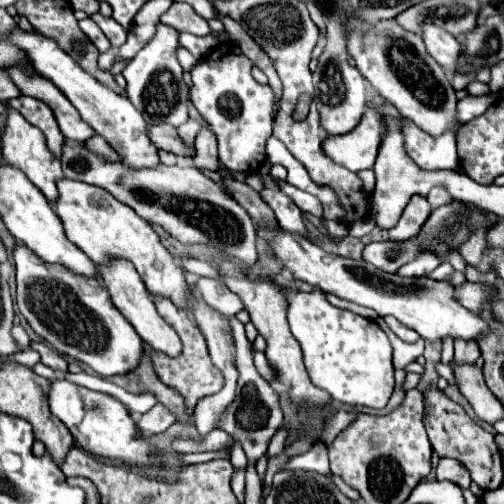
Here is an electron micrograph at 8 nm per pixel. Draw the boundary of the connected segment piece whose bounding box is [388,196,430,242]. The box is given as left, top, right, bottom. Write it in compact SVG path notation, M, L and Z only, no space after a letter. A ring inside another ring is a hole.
M414 196L408 202L408 206L404 208L400 222L388 230L390 240L404 242L404 240L410 240L410 236L420 234L420 228L424 224L424 220L428 220L428 216L430 216L428 200L424 196Z

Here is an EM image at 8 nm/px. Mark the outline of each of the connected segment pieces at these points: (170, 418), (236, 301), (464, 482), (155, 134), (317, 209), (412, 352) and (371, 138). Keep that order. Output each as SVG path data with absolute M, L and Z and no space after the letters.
M157 403L152 409L144 413L136 424L140 431L150 431L152 434L157 434L164 432L175 422L175 416L163 405Z
M198 278L196 290L200 292L200 296L204 298L204 302L208 306L212 306L214 310L222 312L224 316L234 316L240 310L244 310L242 300L234 292L230 292L220 280L214 280L214 278Z
M442 458L438 464L438 480L448 480L458 484L460 488L468 488L472 478L470 472L464 468L464 464L460 464L458 460L452 458Z
M148 124L148 138L152 140L152 144L156 144L158 150L168 150L176 156L188 154L188 150L184 148L176 130L170 124Z
M276 180L276 186L278 186L280 190L284 190L284 192L296 202L296 206L298 206L302 212L308 212L308 214L312 214L312 216L322 218L322 204L320 204L320 200L318 200L316 196L306 194L306 192L294 188L294 186L288 184L288 182L278 182L278 180Z
M377 318L376 324L382 328L390 340L392 348L394 348L394 368L404 368L406 364L414 362L424 352L424 340L422 338L414 344L408 344L404 340L400 340L382 318Z
M366 108L360 124L344 134L330 136L324 142L324 152L344 168L352 172L360 172L374 166L378 148L386 134L386 120L376 110Z

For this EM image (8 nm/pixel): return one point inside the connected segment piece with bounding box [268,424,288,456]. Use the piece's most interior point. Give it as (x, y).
(277, 446)

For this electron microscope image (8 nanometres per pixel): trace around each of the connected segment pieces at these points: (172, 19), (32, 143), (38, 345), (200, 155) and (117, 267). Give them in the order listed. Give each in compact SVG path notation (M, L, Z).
M174 2L172 8L168 8L162 14L160 20L164 24L176 28L178 32L190 32L190 34L196 34L196 36L206 36L208 32L212 32L208 22L202 16L198 16L190 4Z
M8 104L6 106L6 112L8 112L8 118L6 118L6 128L2 130L2 160L20 168L28 180L50 200L54 202L58 198L58 190L56 190L56 180L64 178L62 174L62 168L60 168L60 160L56 156L52 156L52 152L46 148L46 140L44 140L44 134L34 128L32 124L28 124L24 120L24 116L20 112L16 112L14 108L10 108Z
M32 342L32 346L30 346L32 350L38 350L40 352L40 356L42 356L42 362L48 366L48 368L52 368L54 372L68 372L68 362L58 354L58 352L54 352L50 346L46 346L46 344L42 344L42 342Z
M202 124L202 132L196 138L194 166L198 170L210 170L210 172L218 172L222 168L222 164L218 160L218 150L216 150L216 138L206 128L206 124Z
M112 260L112 264L104 264L98 266L98 278L102 282L102 286L108 290L112 304L116 306L116 310L134 326L134 330L138 332L138 336L152 346L154 350L160 350L168 356L178 356L182 350L180 338L174 332L174 328L170 324L166 324L166 320L156 312L156 306L150 298L150 292L146 290L144 282L140 280L136 268L132 268L132 264L128 264L128 260Z

